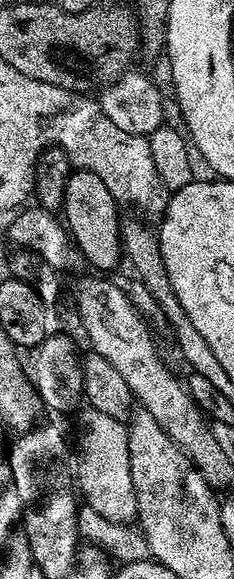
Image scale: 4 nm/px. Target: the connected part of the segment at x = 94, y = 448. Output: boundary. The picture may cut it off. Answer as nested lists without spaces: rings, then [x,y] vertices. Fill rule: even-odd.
[[[86,410],[85,432],[81,435],[81,464],[76,464],[75,479],[79,484],[79,495],[83,503],[95,509],[95,513],[107,521],[132,524],[137,518],[137,498],[135,485],[131,479],[131,461],[129,460],[129,429],[122,420],[107,417],[107,413]]]

